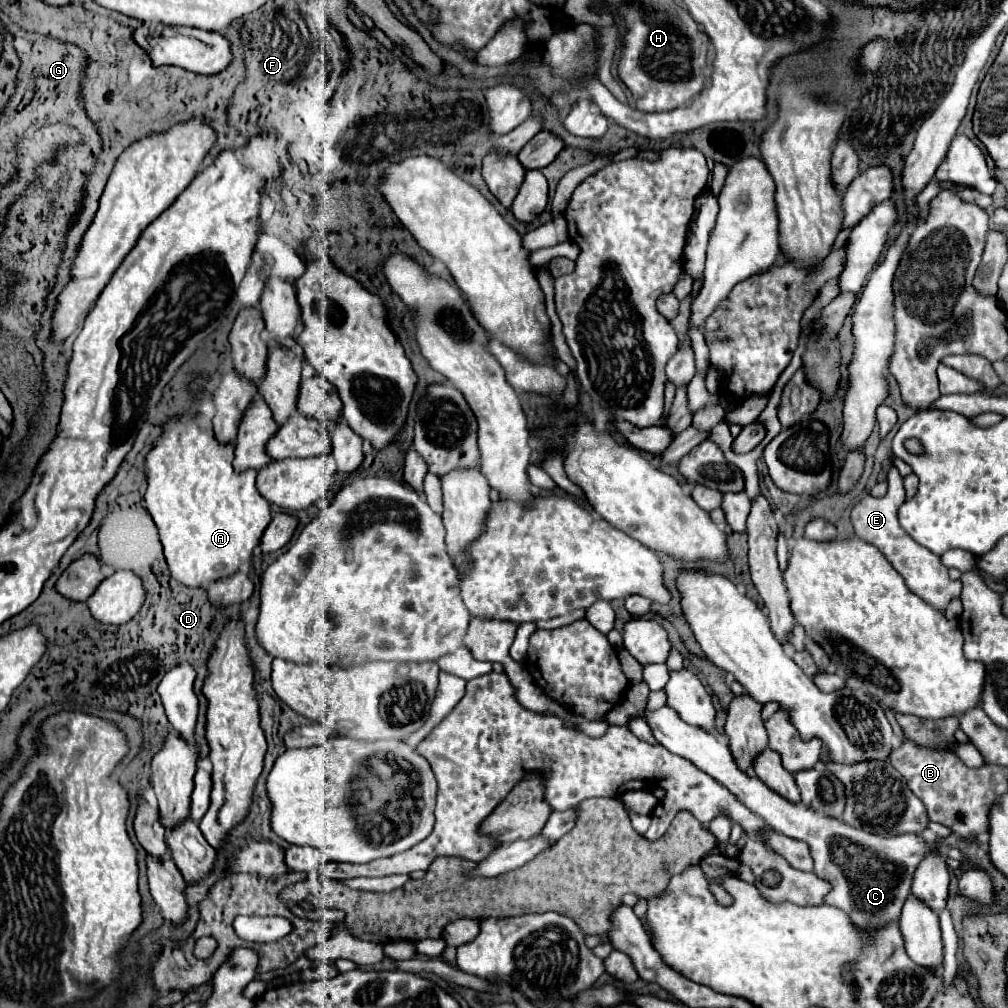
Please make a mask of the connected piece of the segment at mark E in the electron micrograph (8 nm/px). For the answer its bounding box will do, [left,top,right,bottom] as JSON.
[851,467,961,609]

